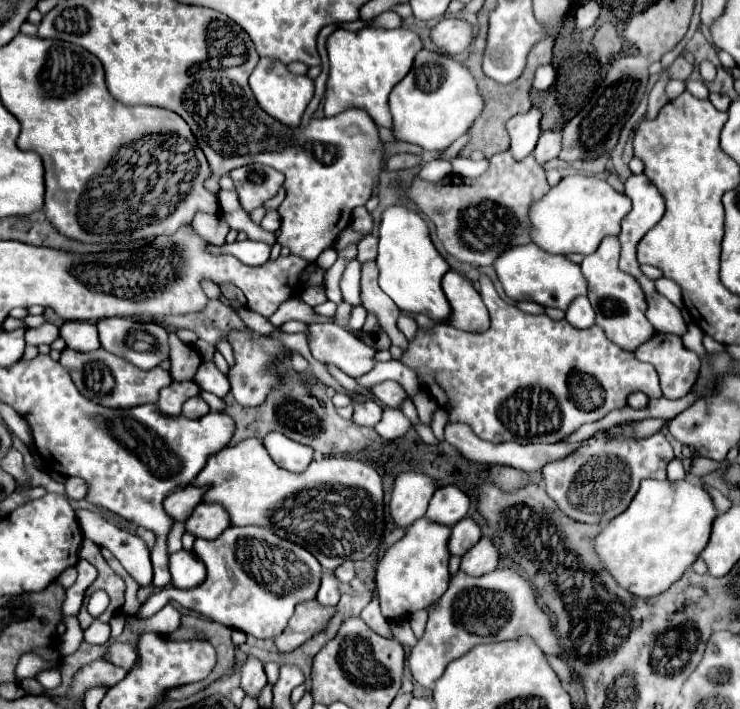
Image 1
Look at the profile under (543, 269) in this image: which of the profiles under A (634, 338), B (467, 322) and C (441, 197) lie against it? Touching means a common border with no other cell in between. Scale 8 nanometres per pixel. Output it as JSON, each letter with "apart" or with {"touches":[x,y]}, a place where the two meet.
{"A":{"touches":[585,279]},"B":"apart","C":{"touches":[509,249]}}

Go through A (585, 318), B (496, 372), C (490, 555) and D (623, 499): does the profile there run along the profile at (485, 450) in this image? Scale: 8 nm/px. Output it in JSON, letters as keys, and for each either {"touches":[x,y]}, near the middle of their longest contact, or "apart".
{"A":"apart","B":{"touches":[502,441]},"C":"apart","D":{"touches":[562,458]}}

